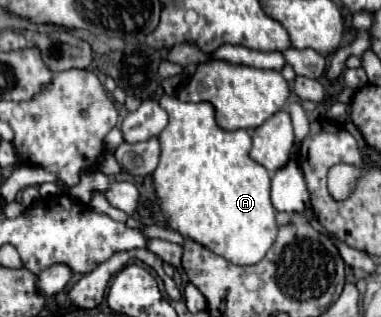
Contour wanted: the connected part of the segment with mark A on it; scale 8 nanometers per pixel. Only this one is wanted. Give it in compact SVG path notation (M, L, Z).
M163 94L159 106L169 114L169 124L159 134L161 160L153 172L155 194L167 216L167 224L189 236L191 240L211 248L211 252L231 260L233 264L257 264L273 246L277 236L275 208L269 198L269 172L249 158L251 136L247 130L227 132L215 122L215 108L209 102L181 102L175 96Z

